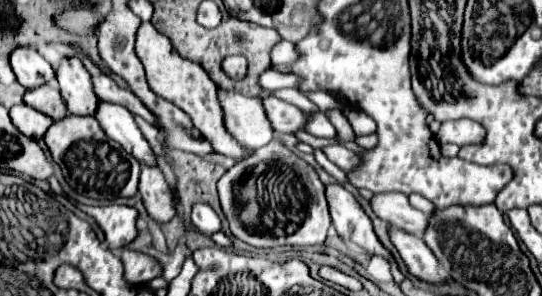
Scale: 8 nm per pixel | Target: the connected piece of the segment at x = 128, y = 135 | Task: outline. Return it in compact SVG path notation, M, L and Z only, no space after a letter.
M100 101L96 107L94 117L98 119L100 127L104 129L104 133L118 141L128 153L132 153L140 163L146 165L156 165L154 161L154 153L148 145L148 141L144 139L142 131L138 129L134 115L118 105L118 103L108 103L108 101Z

